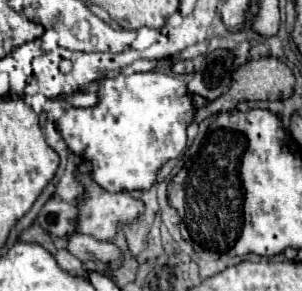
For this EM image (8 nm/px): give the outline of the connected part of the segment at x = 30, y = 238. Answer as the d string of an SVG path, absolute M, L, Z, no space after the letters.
M30 226L30 228L26 228L24 232L22 232L22 240L24 242L36 242L36 244L40 244L46 252L50 252L52 256L56 256L56 246L54 246L54 242L50 240L50 236L48 234L44 234L44 230L40 228L40 226Z

